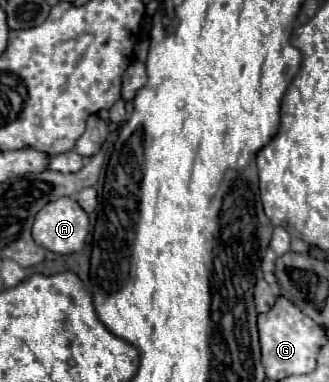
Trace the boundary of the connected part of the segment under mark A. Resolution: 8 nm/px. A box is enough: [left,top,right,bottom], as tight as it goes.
[32,198,88,254]

